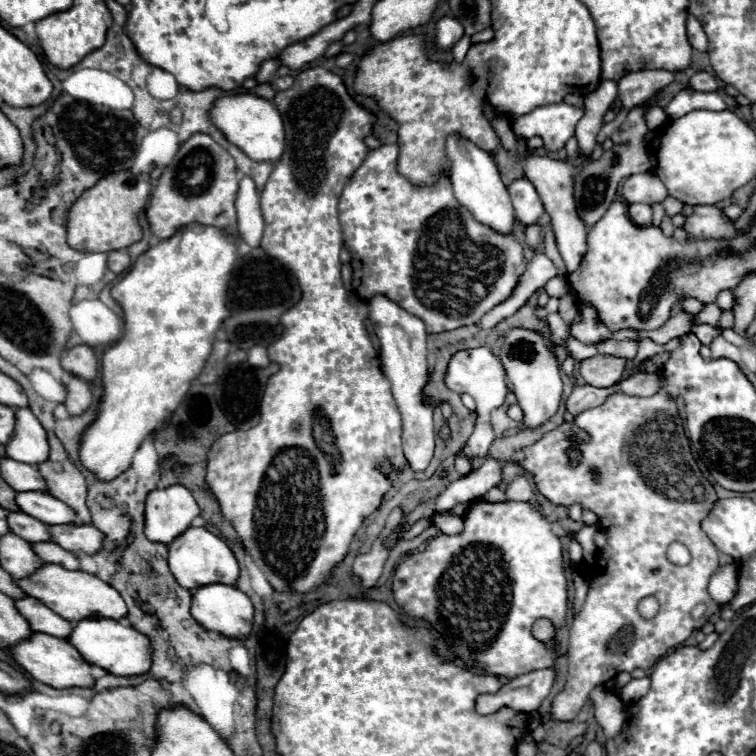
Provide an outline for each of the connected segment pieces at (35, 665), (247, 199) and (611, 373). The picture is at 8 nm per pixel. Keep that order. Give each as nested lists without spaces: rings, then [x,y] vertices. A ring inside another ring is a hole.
[[[32,632],[32,636],[20,640],[10,648],[12,658],[38,682],[48,684],[52,688],[70,688],[70,686],[94,686],[94,678],[90,674],[90,664],[80,656],[80,652],[68,644],[64,638],[48,636],[42,632]]]
[[[250,176],[240,180],[240,190],[236,196],[236,214],[238,214],[238,232],[246,246],[260,246],[264,220],[260,212],[260,194]]]
[[[594,356],[588,360],[582,360],[580,376],[592,384],[592,386],[612,386],[624,376],[624,358],[614,356]]]

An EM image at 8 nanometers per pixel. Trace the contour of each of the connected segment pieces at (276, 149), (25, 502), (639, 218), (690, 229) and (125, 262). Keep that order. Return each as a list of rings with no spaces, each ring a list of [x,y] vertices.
[[[224,94],[210,108],[210,120],[246,156],[258,162],[276,162],[284,150],[284,126],[276,106],[256,94]]]
[[[18,492],[16,504],[28,516],[44,524],[70,524],[76,522],[76,514],[58,498],[48,492]]]
[[[630,204],[628,214],[636,226],[650,226],[652,224],[652,208],[648,204]]]
[[[694,206],[684,230],[692,240],[732,240],[738,234],[734,222],[718,206]]]
[[[126,250],[108,252],[108,268],[110,268],[114,274],[124,272],[128,266],[130,266],[130,256],[128,256]]]

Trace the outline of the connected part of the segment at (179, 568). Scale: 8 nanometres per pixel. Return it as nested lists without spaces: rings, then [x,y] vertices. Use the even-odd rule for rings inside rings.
[[[188,528],[180,536],[176,536],[168,544],[168,566],[176,582],[188,590],[196,590],[204,584],[214,584],[214,582],[234,584],[238,578],[238,562],[232,550],[226,546],[224,540],[220,540],[206,528]]]

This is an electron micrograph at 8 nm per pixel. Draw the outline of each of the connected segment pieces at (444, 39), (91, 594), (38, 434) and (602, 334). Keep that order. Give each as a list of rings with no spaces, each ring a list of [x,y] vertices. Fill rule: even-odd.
[[[442,16],[436,22],[436,34],[434,34],[434,46],[436,50],[448,52],[456,46],[456,42],[464,36],[464,26],[460,24],[460,20],[456,20],[454,16]]]
[[[42,564],[36,572],[32,572],[32,576],[26,576],[24,580],[16,580],[16,584],[24,590],[26,596],[44,602],[48,608],[52,608],[52,612],[64,616],[64,620],[68,622],[78,622],[84,618],[120,620],[128,612],[122,596],[110,584],[102,582],[94,574],[80,572],[80,570],[66,570],[58,564]]]
[[[16,408],[14,434],[10,436],[6,456],[26,464],[42,464],[48,458],[46,432],[30,408]]]
[[[578,302],[578,316],[572,322],[570,332],[582,344],[592,344],[592,346],[614,338],[612,330],[608,330],[606,324],[600,324],[600,318],[596,316],[596,310],[590,304],[584,304],[584,302]]]

